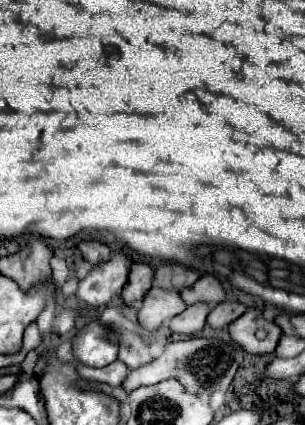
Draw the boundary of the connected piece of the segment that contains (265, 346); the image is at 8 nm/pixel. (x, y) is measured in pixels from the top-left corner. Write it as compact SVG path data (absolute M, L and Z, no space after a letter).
M248 309L236 321L228 325L230 339L240 345L250 355L274 353L282 331L276 323L270 323L262 317L258 309Z

